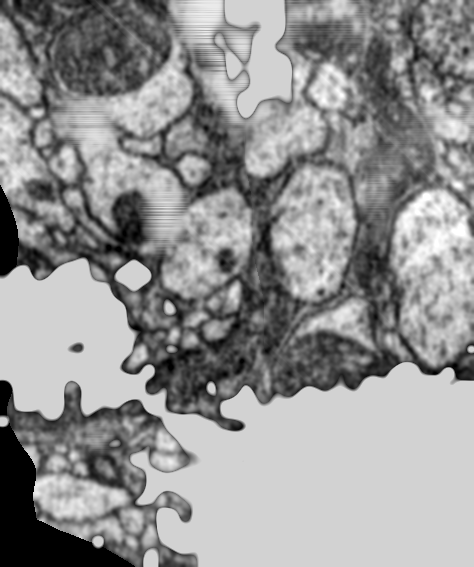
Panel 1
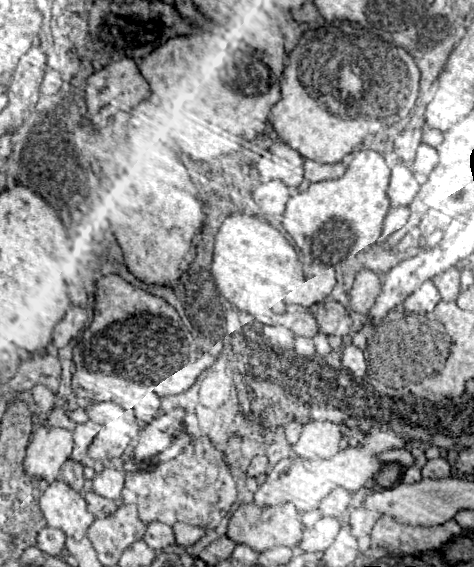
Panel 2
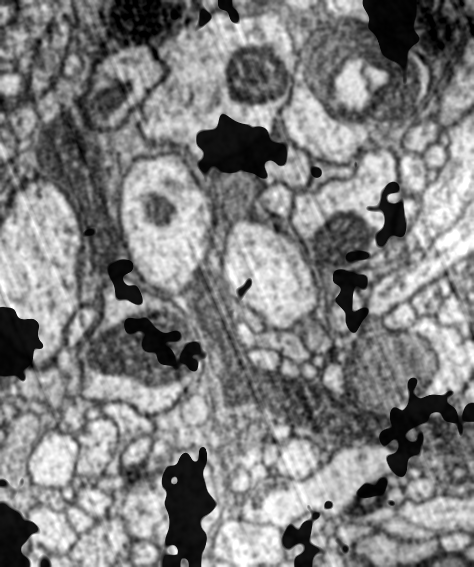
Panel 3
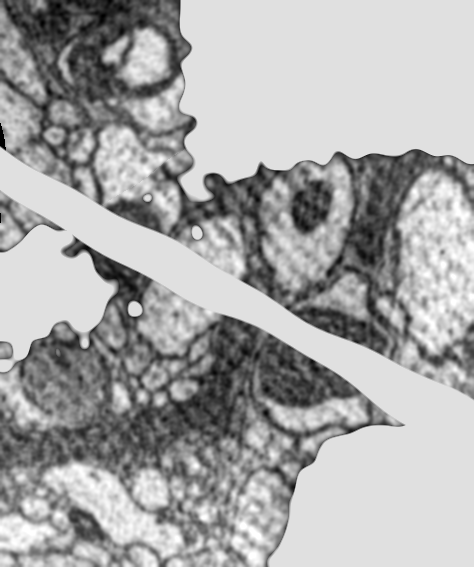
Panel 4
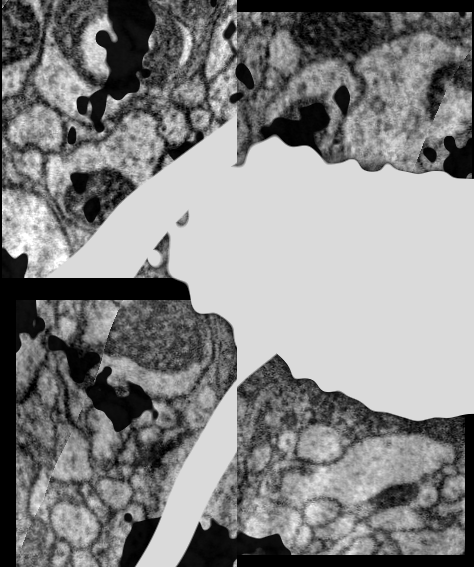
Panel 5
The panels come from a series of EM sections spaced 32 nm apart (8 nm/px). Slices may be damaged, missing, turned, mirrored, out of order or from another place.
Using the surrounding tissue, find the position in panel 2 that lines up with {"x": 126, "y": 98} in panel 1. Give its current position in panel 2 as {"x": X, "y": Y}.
{"x": 340, "y": 123}

